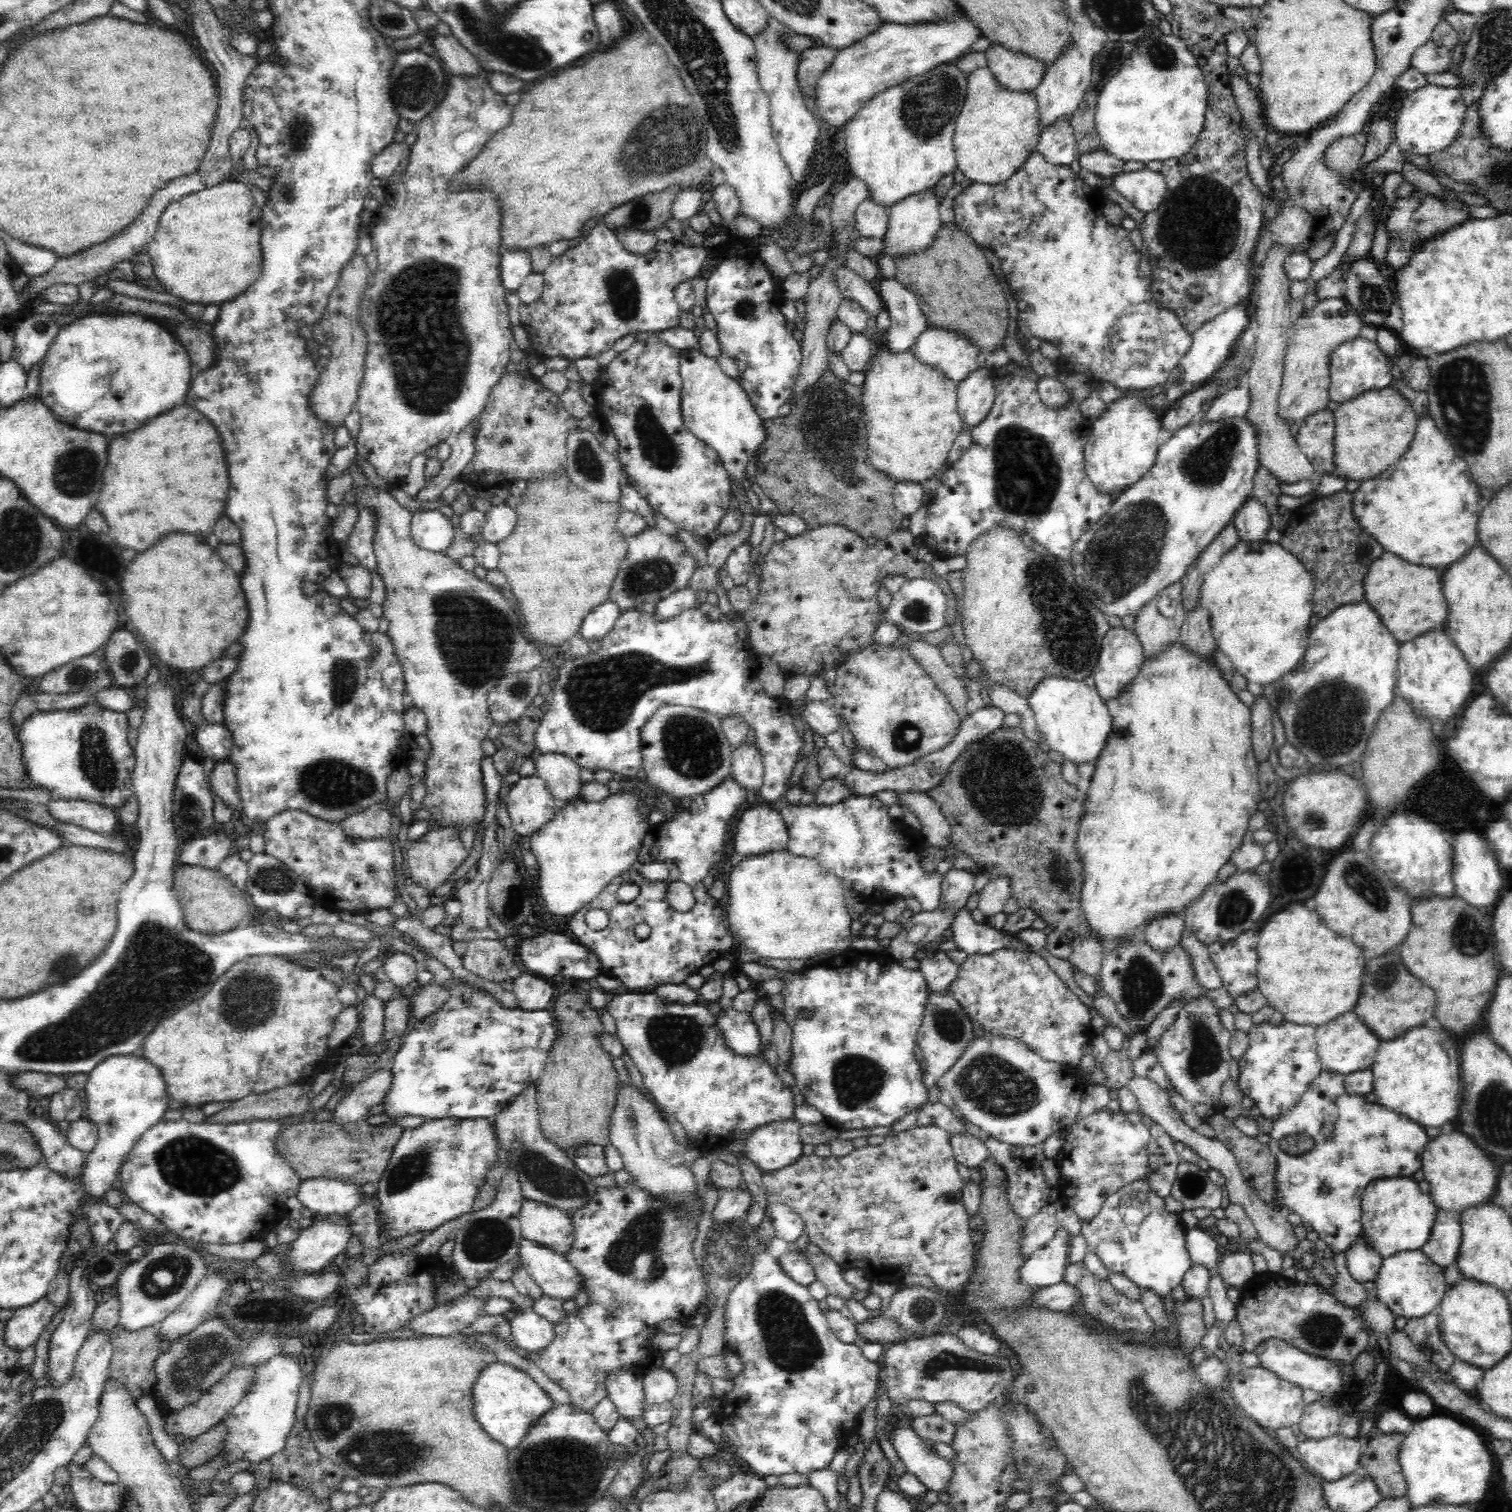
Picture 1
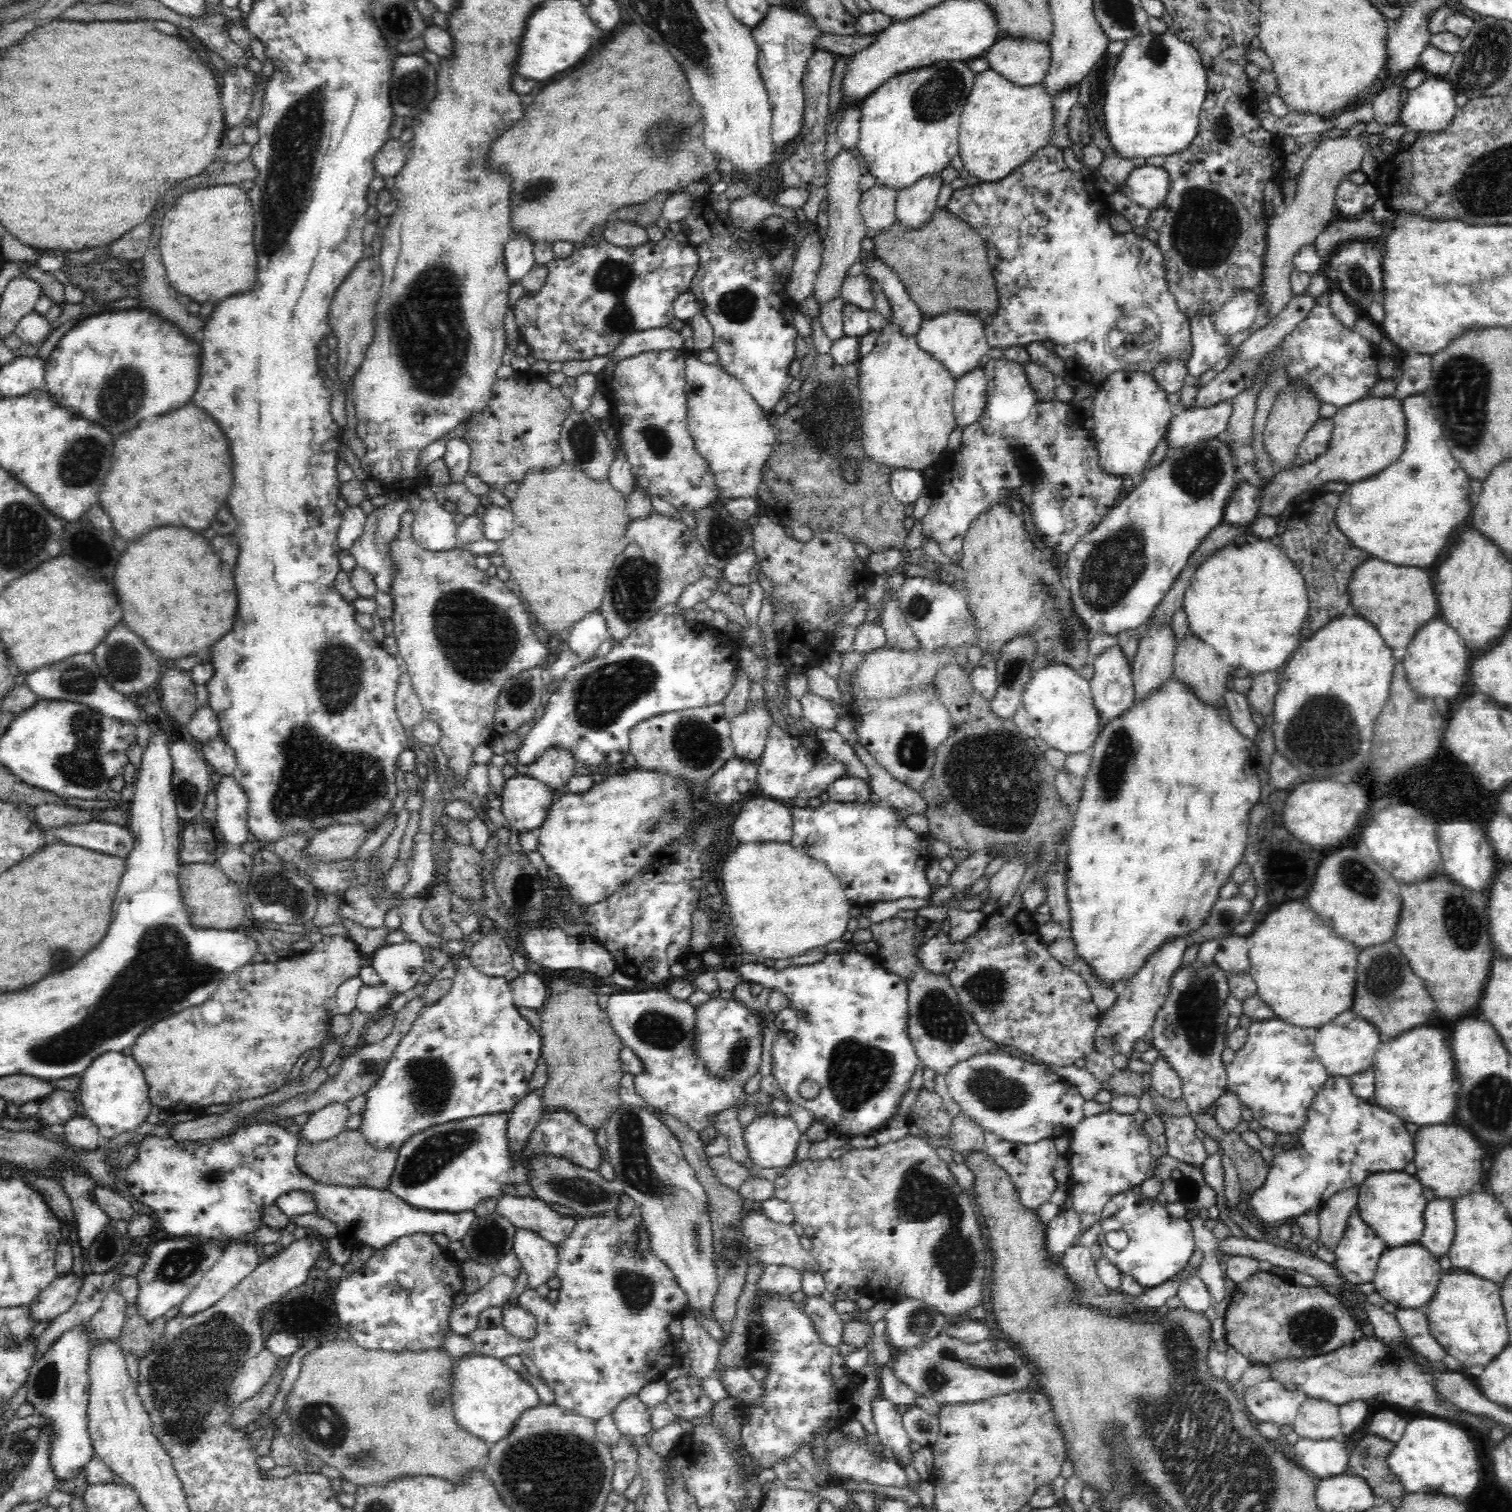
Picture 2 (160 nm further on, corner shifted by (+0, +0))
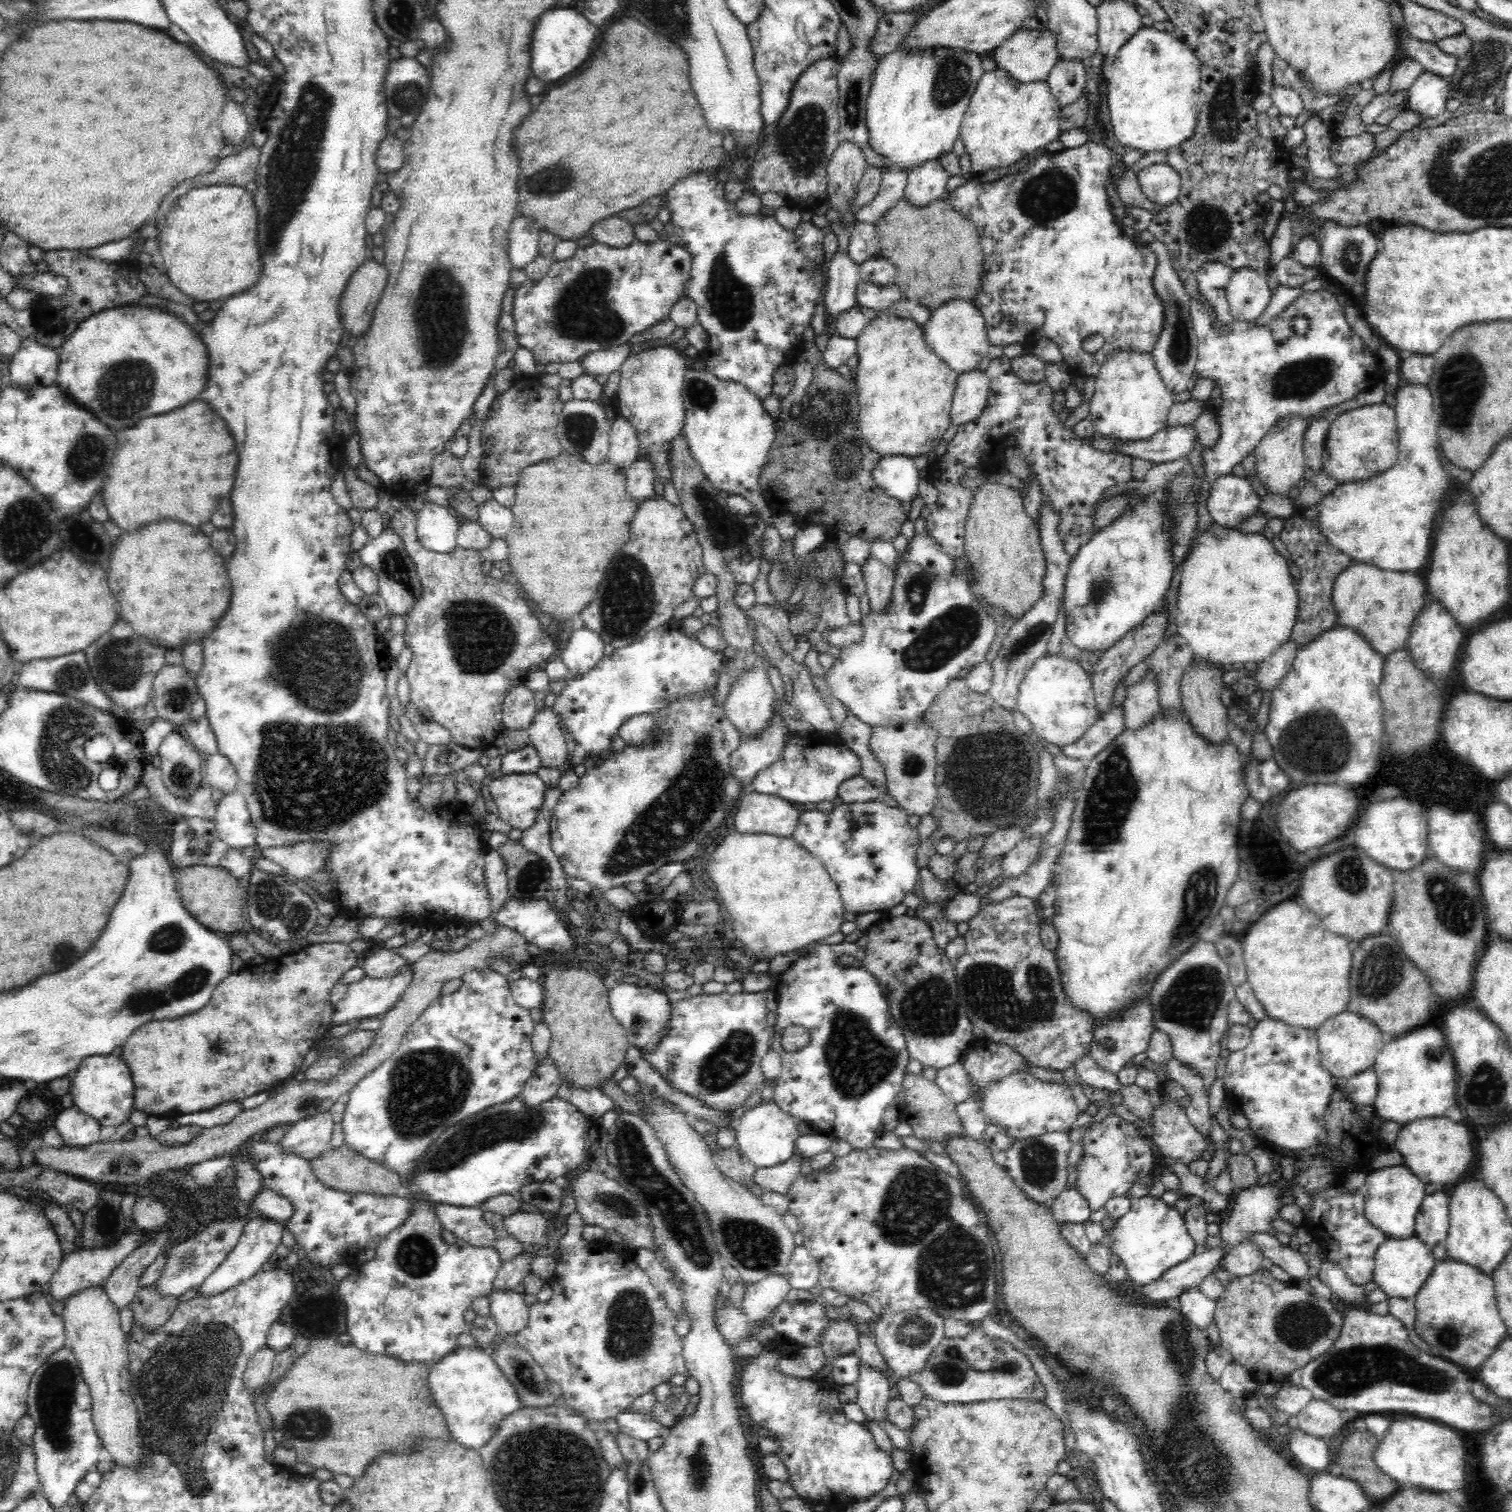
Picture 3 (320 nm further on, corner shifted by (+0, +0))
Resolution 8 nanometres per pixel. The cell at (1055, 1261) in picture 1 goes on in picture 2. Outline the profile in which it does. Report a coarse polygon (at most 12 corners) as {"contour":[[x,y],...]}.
{"contour":[[1075,1208],[1048,1222],[1047,1251],[1060,1260],[1082,1232]]}

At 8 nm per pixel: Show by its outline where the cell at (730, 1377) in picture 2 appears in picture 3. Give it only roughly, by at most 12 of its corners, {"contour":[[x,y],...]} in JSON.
{"contour":[[781,1354],[747,1360],[738,1400],[786,1482],[841,1509],[895,1469],[865,1423],[816,1404]]}

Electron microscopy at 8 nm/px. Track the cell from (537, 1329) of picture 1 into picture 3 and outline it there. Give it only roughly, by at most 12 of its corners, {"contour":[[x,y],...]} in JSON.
{"contour":[[492,1290],[490,1313],[515,1336],[528,1324],[528,1306],[515,1290]]}

